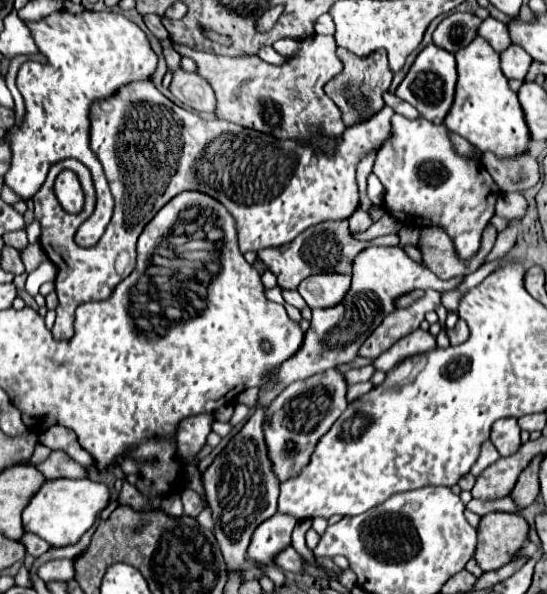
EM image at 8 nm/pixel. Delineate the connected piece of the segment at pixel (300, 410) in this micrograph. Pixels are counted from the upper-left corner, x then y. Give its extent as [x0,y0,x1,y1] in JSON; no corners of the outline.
[265,370,347,480]

